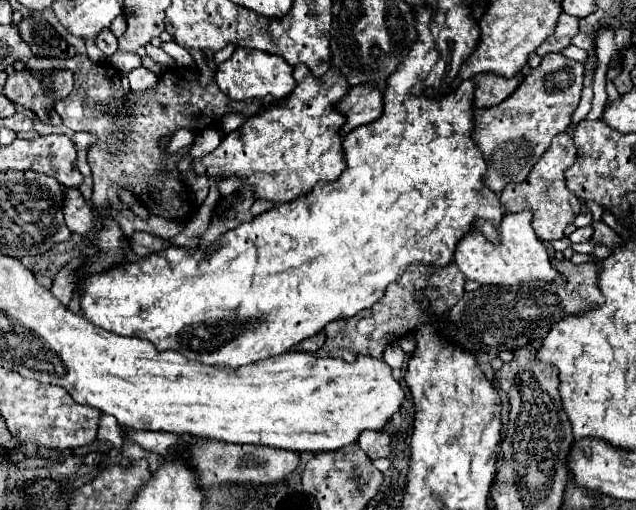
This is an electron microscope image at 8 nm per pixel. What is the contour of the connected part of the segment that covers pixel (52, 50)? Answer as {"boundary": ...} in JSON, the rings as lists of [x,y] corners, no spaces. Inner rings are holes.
{"boundary":[[[24,17],[18,25],[18,31],[22,39],[30,45],[34,55],[38,57],[56,57],[56,59],[68,59],[74,57],[74,47],[68,45],[44,19],[36,17]]]}

